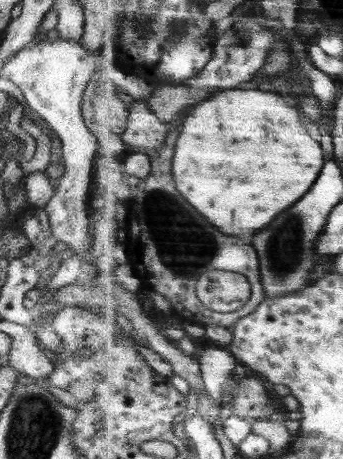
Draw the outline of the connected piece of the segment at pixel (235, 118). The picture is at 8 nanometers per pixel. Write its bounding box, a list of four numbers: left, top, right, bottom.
[172,88,325,234]

